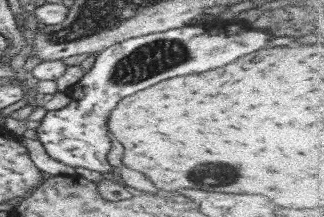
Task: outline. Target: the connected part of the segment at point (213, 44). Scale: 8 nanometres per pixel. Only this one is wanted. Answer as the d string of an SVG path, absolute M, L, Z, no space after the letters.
M229 21L225 26L186 25L112 44L97 53L89 71L67 89L70 103L64 108L44 114L39 126L34 128L36 139L41 142L50 158L66 166L81 166L102 175L114 175L114 168L106 162L112 146L107 120L118 100L172 76L198 74L204 70L220 68L244 54L264 48L272 37L270 33L250 28L250 25Z

